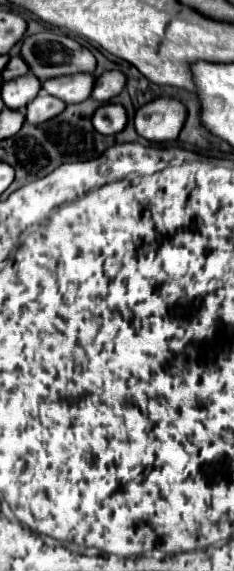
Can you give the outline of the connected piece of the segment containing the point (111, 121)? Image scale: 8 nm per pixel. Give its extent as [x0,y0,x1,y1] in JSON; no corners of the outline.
[92,104,126,134]

